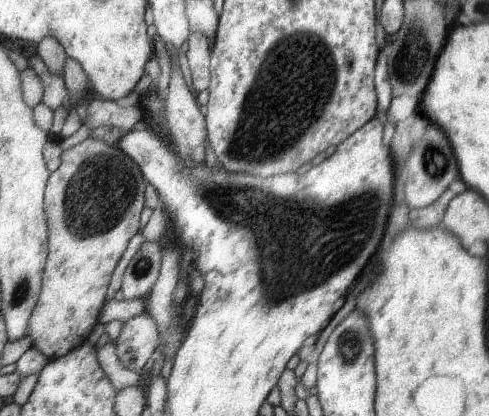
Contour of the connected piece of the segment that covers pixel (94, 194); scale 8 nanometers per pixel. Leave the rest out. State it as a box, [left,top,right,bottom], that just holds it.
[28,137,146,360]

